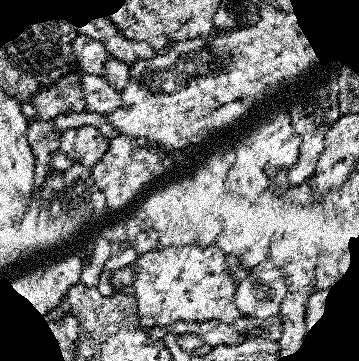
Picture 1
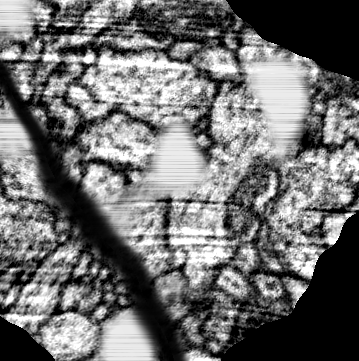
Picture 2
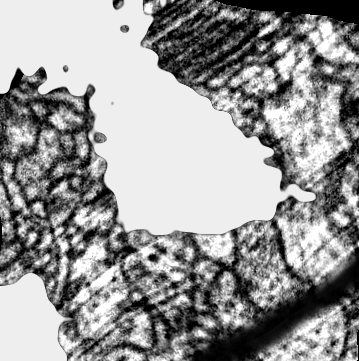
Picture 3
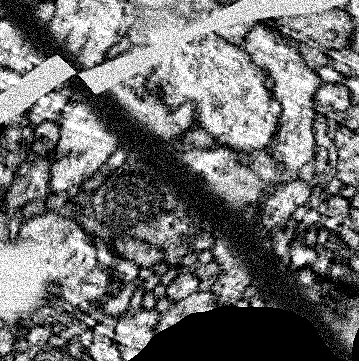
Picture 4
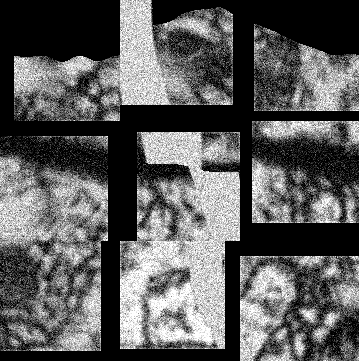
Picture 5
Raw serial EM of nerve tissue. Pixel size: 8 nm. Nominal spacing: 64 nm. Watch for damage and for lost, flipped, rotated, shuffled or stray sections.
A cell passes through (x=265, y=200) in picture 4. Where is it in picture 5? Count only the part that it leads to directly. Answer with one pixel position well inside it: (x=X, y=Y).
(x=323, y=217)

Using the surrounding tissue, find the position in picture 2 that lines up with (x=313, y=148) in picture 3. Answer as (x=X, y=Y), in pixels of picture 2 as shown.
(x=247, y=149)

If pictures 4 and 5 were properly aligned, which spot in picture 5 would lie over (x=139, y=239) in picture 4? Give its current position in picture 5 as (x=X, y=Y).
(x=17, y=317)

